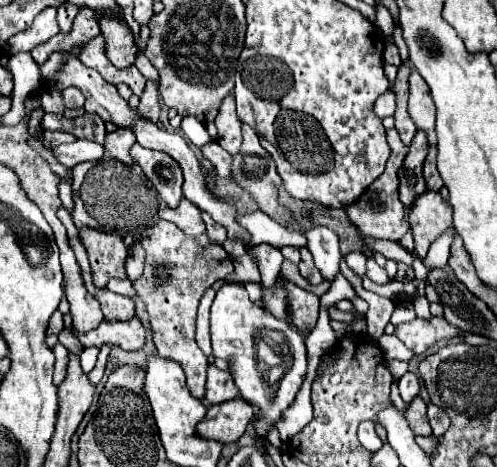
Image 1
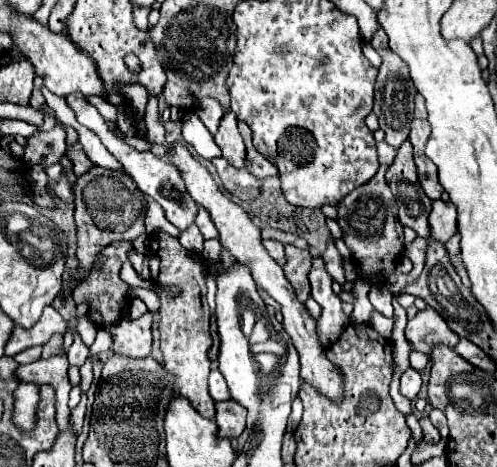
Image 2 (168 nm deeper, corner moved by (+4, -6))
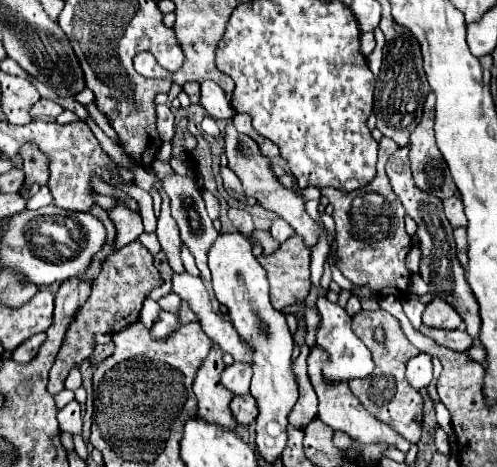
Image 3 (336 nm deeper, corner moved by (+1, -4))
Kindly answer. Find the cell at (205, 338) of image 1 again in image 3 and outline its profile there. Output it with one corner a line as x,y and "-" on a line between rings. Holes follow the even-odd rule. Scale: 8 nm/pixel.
178,173
166,177
164,181
164,189
170,197
170,203
172,203
172,217
176,219
178,227
180,227
180,237
182,237
182,243
190,249
190,253
194,255
196,259
196,267
200,269
200,275
202,279
210,279
210,269
208,269
208,263
206,263
206,251
208,247
212,245
212,241
218,237
218,231
214,229
212,225
212,219
208,217
206,213
206,207
204,207
204,201
202,201
202,193
200,193
200,187
196,185
196,181
192,177
182,177

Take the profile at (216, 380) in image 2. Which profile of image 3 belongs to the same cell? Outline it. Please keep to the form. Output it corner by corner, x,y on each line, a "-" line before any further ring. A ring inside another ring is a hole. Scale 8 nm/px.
232,363
222,373
222,383
236,395
246,395
252,381
252,365
248,363

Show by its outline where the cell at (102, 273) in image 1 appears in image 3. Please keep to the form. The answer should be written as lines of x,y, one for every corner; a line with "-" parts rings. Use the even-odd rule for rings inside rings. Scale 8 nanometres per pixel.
128,243
122,249
118,249
114,255
108,257
108,261
102,267
102,273
98,275
98,279
94,279
92,283
92,293
88,297
88,301
82,305
82,309
78,311
76,319
72,321
66,339
62,343
62,349
56,357
54,367
50,369
50,383
48,383
48,391
52,395
60,393
64,389
64,381
70,373
70,369
74,365
80,365
84,359
88,359
94,353
94,333
118,333
124,327
132,325
138,321
140,317
140,309
142,303
146,301
148,293
156,287
160,287
164,281
158,273
158,269
152,263
152,255
150,251
140,243

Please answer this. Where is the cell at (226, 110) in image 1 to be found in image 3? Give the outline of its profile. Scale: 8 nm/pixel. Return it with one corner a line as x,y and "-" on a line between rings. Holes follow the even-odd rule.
232,123
226,127
224,139
226,139
224,153
226,153
226,157
228,157
228,167
230,167
230,169
238,175
238,179
242,181
242,187
244,187
246,195
256,197
256,201
258,201
264,209
268,209
268,211
276,213
278,217
282,217
282,219
304,239
304,243
312,249
312,247
318,243
318,237
320,237
322,229
320,229
320,225
306,213
304,199
302,199
294,189
288,189
288,187
284,187
284,185
278,181
278,177
276,177
274,171
272,171
272,163
268,161
268,157
262,155
262,151
260,151
260,147
256,145
256,141
252,141
248,135
238,133

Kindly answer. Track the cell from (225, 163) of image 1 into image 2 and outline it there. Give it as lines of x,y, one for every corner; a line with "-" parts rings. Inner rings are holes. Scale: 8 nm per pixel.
215,157
215,159
211,159
211,163
215,165
223,185
229,193
237,195
243,201
249,201
259,193
259,181
253,175
249,175
247,171
229,167
229,163
225,163
223,157

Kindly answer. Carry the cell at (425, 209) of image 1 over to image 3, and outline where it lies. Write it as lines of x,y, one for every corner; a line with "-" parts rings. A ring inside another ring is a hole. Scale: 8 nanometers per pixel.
450,197
444,201
444,213
450,219
452,227
464,227
466,225
466,215
464,215
464,205
458,197

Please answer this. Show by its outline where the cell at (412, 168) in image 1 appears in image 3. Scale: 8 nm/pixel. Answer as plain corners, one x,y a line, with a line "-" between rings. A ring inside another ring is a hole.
400,147
386,163
386,171
392,183
394,193
398,195
398,199
402,201
406,213
416,221
418,225
418,239
420,239
420,251
422,251
422,261
420,261
420,275
422,279
430,285
430,293
444,299
446,303
450,303
460,317
466,323
466,331
468,335
472,335
474,339
478,339
480,333
480,315
476,309
476,299
472,297
472,291
468,289
466,277
464,277
464,269
456,257
456,245
454,245
454,237
452,237
452,225
450,221
444,217
444,207
442,201
438,197
430,197
428,193
420,191
414,185
412,179
412,171
410,171
410,161
408,161
408,147

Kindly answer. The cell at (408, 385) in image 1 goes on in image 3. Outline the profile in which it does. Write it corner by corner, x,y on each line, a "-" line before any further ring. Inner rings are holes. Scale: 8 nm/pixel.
418,353
408,361
406,379
414,389
424,389
432,381
432,357
428,353

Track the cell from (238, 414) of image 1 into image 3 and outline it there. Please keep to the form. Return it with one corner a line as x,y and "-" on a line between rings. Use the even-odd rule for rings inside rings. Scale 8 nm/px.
242,395
232,399
232,413
238,423
250,425
256,419
256,401
252,401
252,395

